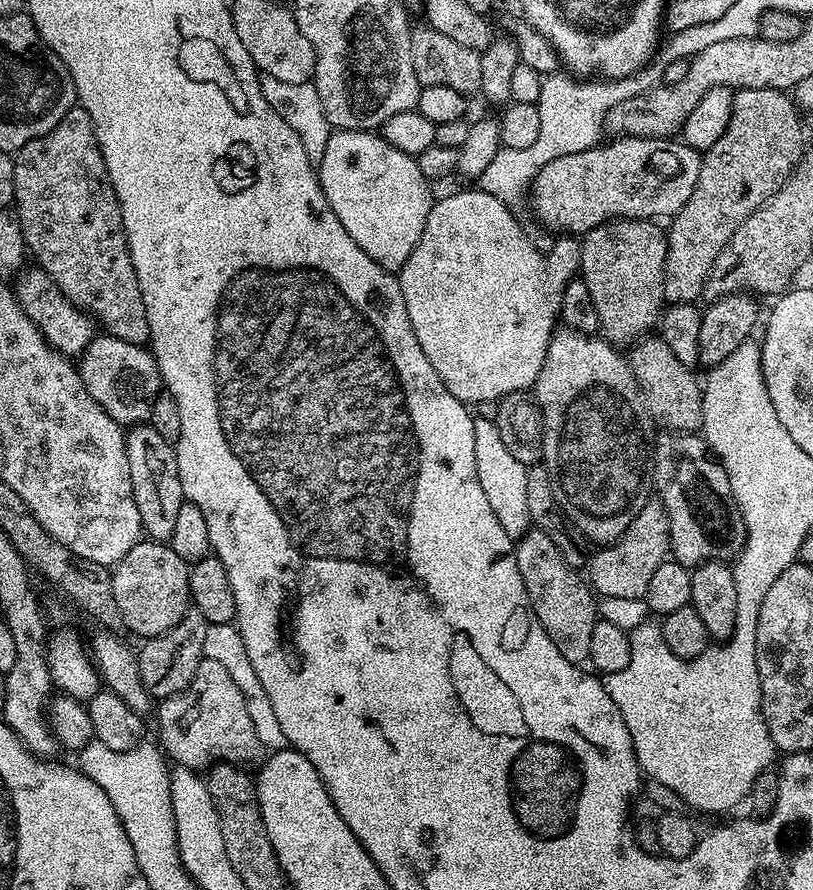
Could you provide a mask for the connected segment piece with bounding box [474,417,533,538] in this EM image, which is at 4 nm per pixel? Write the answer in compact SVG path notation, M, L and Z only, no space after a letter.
M480 417L474 419L474 466L478 470L478 482L482 482L482 491L490 501L490 510L494 510L494 518L498 518L498 526L502 526L502 530L506 530L506 534L513 538L526 535L533 527L530 505L526 499L528 468L518 462L510 450L506 450L496 422Z

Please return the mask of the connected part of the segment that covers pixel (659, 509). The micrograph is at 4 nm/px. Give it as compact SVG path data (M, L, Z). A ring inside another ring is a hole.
M650 498L642 510L626 526L626 530L612 544L601 547L596 556L600 564L587 565L586 579L595 595L604 598L644 599L646 586L650 586L650 578L662 561L669 559L670 522L663 504L659 499Z

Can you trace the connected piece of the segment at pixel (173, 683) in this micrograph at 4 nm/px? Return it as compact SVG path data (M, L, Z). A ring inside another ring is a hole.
M189 607L188 612L170 630L160 636L149 636L138 648L140 661L140 677L142 686L153 698L167 698L185 692L194 678L194 670L198 670L201 660L204 659L206 646L206 630L208 620L202 618L197 608Z

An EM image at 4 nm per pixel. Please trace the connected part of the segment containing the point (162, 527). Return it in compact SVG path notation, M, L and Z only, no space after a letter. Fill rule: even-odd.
M148 422L129 427L124 441L126 462L130 462L130 486L134 490L134 502L138 506L140 527L149 540L171 541L174 526L178 522L178 510L186 503L178 474L176 449Z

